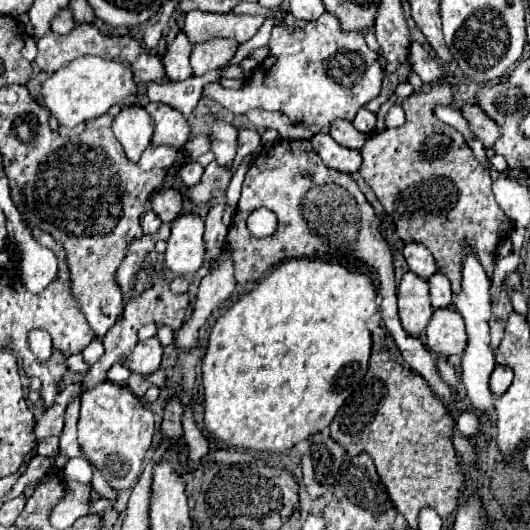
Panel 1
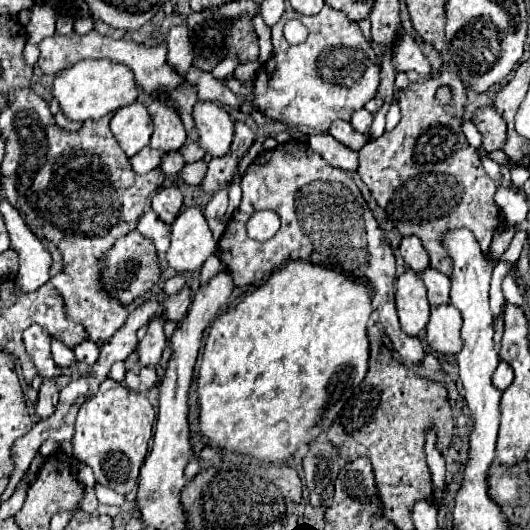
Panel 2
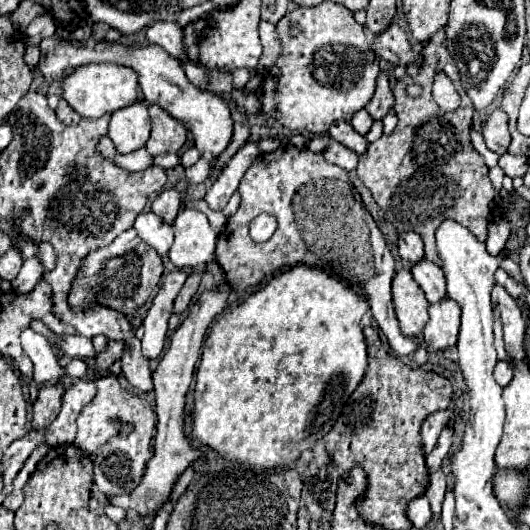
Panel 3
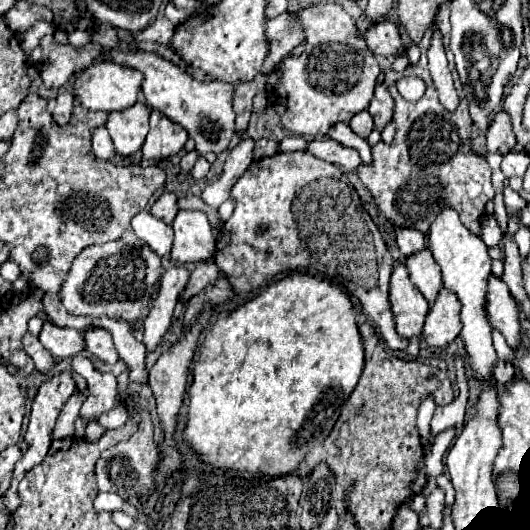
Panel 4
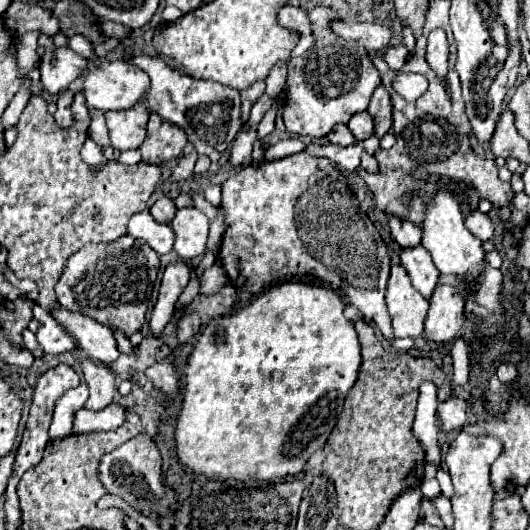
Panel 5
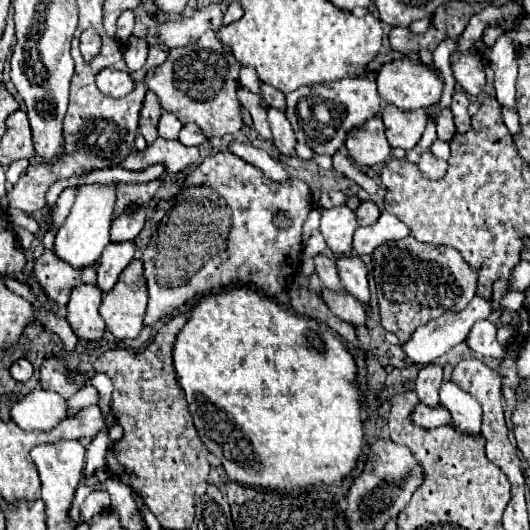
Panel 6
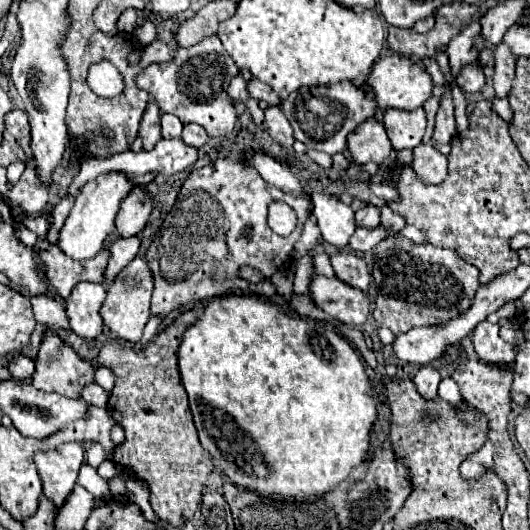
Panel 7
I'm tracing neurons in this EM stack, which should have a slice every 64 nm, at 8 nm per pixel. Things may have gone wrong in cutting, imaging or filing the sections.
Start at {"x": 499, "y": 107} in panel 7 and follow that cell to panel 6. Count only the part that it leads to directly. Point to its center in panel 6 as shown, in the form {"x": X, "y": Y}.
{"x": 510, "y": 120}

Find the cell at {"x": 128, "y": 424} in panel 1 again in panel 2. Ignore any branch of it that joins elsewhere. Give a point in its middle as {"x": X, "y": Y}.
{"x": 112, "y": 433}

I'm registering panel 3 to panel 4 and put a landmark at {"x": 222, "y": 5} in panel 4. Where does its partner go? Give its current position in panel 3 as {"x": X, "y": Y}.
{"x": 222, "y": 5}

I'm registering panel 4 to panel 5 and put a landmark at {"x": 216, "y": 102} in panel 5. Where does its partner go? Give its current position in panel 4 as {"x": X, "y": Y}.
{"x": 216, "y": 102}

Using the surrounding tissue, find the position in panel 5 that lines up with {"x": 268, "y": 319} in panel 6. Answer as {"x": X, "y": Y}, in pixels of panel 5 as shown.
{"x": 261, "y": 319}

